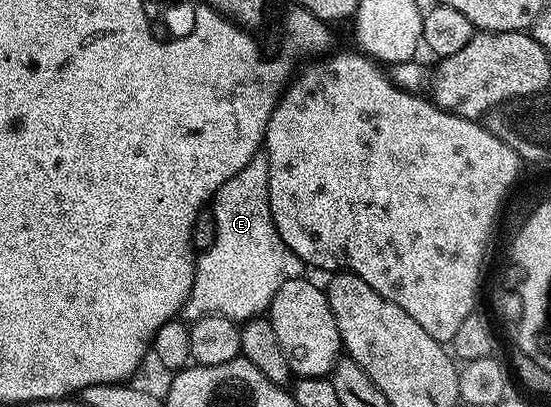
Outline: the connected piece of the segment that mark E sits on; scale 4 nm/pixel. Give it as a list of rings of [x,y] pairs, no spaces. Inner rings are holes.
[[[254,154],[252,161],[248,161],[248,165],[244,165],[244,169],[240,169],[240,173],[236,173],[236,177],[228,177],[228,181],[224,181],[224,185],[220,185],[220,189],[214,194],[212,200],[212,210],[216,217],[216,241],[212,245],[212,249],[201,252],[197,256],[194,264],[194,284],[190,290],[190,297],[186,300],[186,306],[184,308],[185,314],[190,314],[190,317],[197,317],[199,315],[223,315],[235,321],[244,321],[248,318],[258,317],[263,313],[269,312],[272,297],[276,297],[276,289],[280,289],[280,285],[285,285],[287,281],[303,278],[304,264],[300,257],[296,257],[296,253],[292,253],[292,249],[288,249],[288,245],[284,245],[284,241],[272,221],[270,194],[268,193],[268,161],[266,160],[265,154]]]

